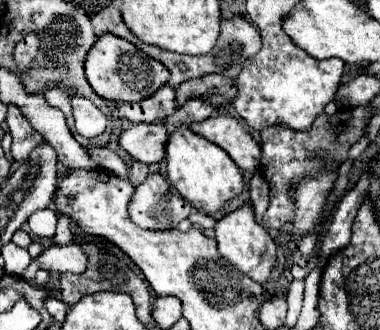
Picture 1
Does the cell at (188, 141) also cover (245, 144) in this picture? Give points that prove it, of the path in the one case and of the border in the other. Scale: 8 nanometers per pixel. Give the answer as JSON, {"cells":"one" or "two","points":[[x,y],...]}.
{"cells":"two","points":[[190,126],[192,132],[204,136],[206,140],[210,140],[210,142],[223,148],[245,175]]}

